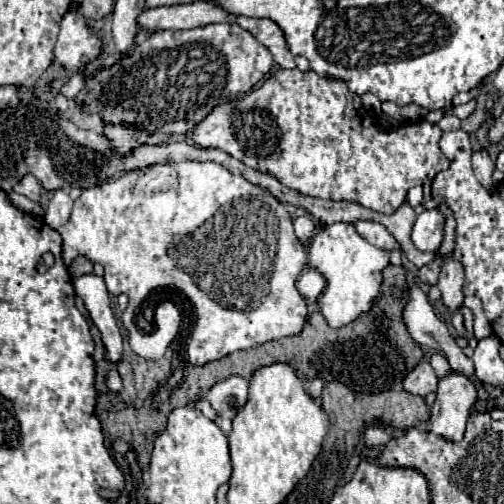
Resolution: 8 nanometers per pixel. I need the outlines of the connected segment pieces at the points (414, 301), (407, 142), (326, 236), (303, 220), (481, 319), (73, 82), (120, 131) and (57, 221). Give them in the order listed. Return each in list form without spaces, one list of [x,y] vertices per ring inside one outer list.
[[[416,285],[410,289],[410,299],[404,307],[404,321],[416,343],[434,349],[436,353],[442,351],[442,355],[448,359],[450,367],[456,373],[474,377],[472,361],[462,353],[462,349],[450,337],[446,325],[434,315],[428,297]]]
[[[280,69],[276,71],[268,81],[264,81],[264,85],[256,91],[250,91],[248,95],[242,95],[242,97],[234,97],[234,99],[226,99],[222,101],[218,107],[214,107],[214,111],[196,125],[194,129],[194,135],[192,139],[200,145],[200,147],[212,147],[212,149],[222,149],[226,153],[230,153],[232,157],[236,157],[238,161],[242,161],[244,165],[252,167],[252,169],[258,169],[262,173],[268,173],[272,177],[276,177],[282,185],[290,187],[290,189],[296,189],[298,193],[302,195],[310,195],[310,197],[320,197],[320,199],[332,199],[332,201],[352,201],[352,203],[358,203],[366,209],[372,209],[372,211],[378,211],[378,213],[384,213],[384,215],[390,215],[394,213],[406,199],[406,193],[410,187],[414,185],[424,185],[424,181],[430,177],[430,181],[436,177],[436,173],[440,173],[442,169],[446,169],[450,165],[450,161],[444,157],[444,153],[440,151],[438,147],[438,139],[440,139],[440,127],[438,125],[430,125],[426,121],[418,121],[418,123],[402,123],[398,129],[382,129],[378,125],[378,119],[366,111],[362,107],[362,101],[358,95],[350,93],[346,83],[344,81],[336,81],[336,79],[330,79],[330,77],[318,77],[314,71],[308,71],[308,73],[302,73],[298,69],[292,69],[292,71],[286,71],[286,69]]]
[[[334,223],[322,227],[320,233],[314,237],[308,251],[308,265],[318,269],[326,277],[328,287],[318,297],[318,305],[328,325],[332,329],[340,329],[372,309],[380,293],[382,269],[390,265],[390,251],[370,245],[356,233],[354,225]]]
[[[302,215],[294,221],[294,229],[296,229],[296,235],[298,239],[304,243],[310,235],[312,235],[312,229],[314,229],[314,221],[310,219],[310,215]]]
[[[471,296],[471,297],[477,298],[477,302],[479,302],[477,303],[477,305],[475,305],[476,303],[472,303],[473,305],[470,305],[470,307],[467,307],[471,309],[478,309],[477,311],[476,310],[475,311],[471,310],[471,311],[474,316],[474,319],[473,319],[474,337],[476,340],[479,341],[485,337],[490,336],[493,330],[484,314],[481,300],[476,296]]]
[[[72,75],[66,85],[62,85],[64,97],[76,97],[84,89],[84,75]]]
[[[104,125],[104,133],[110,139],[116,155],[120,155],[120,157],[128,155],[136,145],[140,145],[136,141],[136,137],[134,137],[136,129],[132,129],[132,127],[126,127],[126,125]]]
[[[58,189],[54,193],[54,197],[50,199],[50,205],[46,209],[46,215],[44,215],[44,221],[52,227],[52,229],[58,229],[60,225],[64,225],[70,217],[70,211],[72,211],[72,199],[68,195],[66,189]]]

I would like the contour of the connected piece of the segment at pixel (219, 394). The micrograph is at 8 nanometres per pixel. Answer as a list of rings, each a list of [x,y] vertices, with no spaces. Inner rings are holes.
[[[232,375],[226,381],[216,383],[204,395],[204,399],[216,411],[216,415],[228,419],[232,419],[246,405],[246,397],[248,397],[248,381],[238,375]]]

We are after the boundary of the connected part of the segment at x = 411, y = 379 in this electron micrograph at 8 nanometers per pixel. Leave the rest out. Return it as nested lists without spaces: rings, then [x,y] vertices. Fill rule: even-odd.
[[[428,361],[414,367],[414,371],[410,371],[404,379],[404,389],[420,397],[426,397],[428,393],[436,391],[436,385],[438,385],[438,379]]]

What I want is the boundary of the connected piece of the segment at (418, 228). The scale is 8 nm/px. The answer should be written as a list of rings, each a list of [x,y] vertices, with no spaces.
[[[438,209],[422,211],[414,223],[412,243],[420,251],[438,251],[444,235],[444,219]]]

